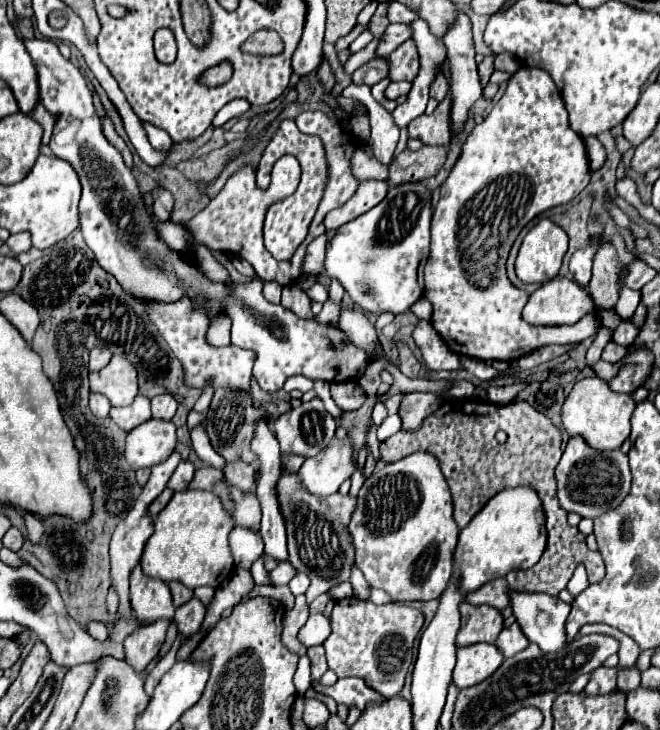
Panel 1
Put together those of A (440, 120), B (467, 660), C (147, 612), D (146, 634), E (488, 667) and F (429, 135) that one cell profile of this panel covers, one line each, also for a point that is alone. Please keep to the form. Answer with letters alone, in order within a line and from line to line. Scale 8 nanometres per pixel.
A F
B E
C
D

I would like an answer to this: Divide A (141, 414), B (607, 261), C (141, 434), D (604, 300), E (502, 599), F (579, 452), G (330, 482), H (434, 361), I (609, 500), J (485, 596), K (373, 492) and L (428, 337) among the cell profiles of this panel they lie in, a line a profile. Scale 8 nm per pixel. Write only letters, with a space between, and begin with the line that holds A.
A
B D
C
E J
F I
G
H L
K

